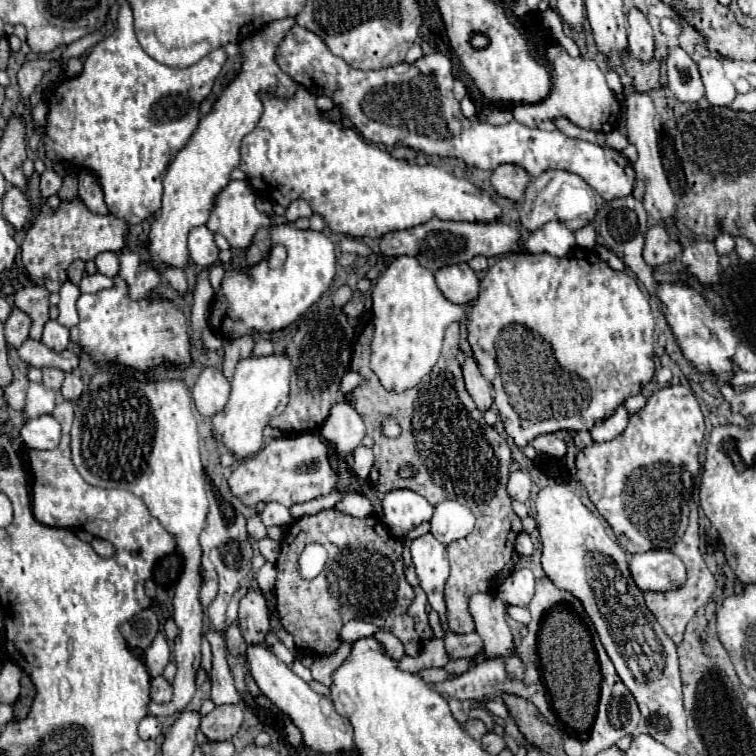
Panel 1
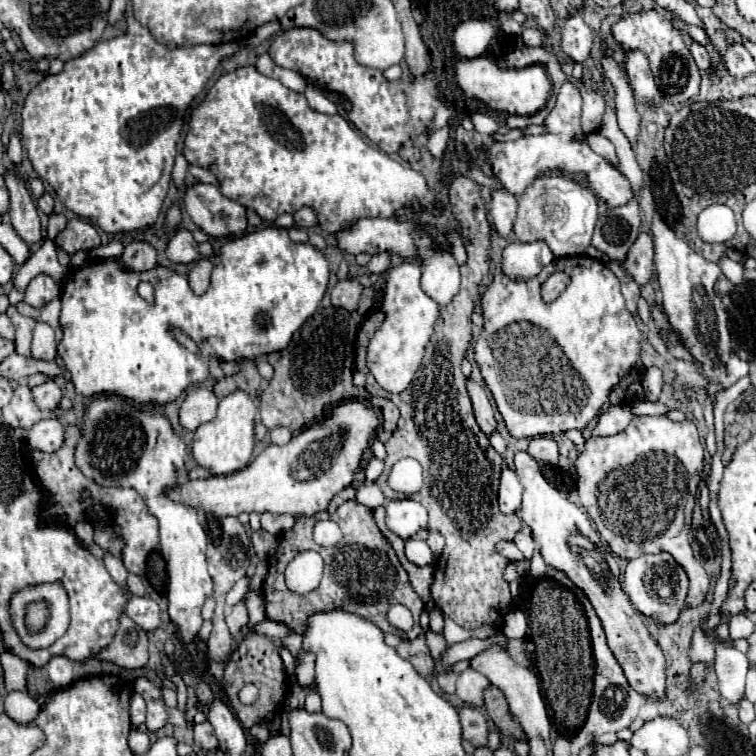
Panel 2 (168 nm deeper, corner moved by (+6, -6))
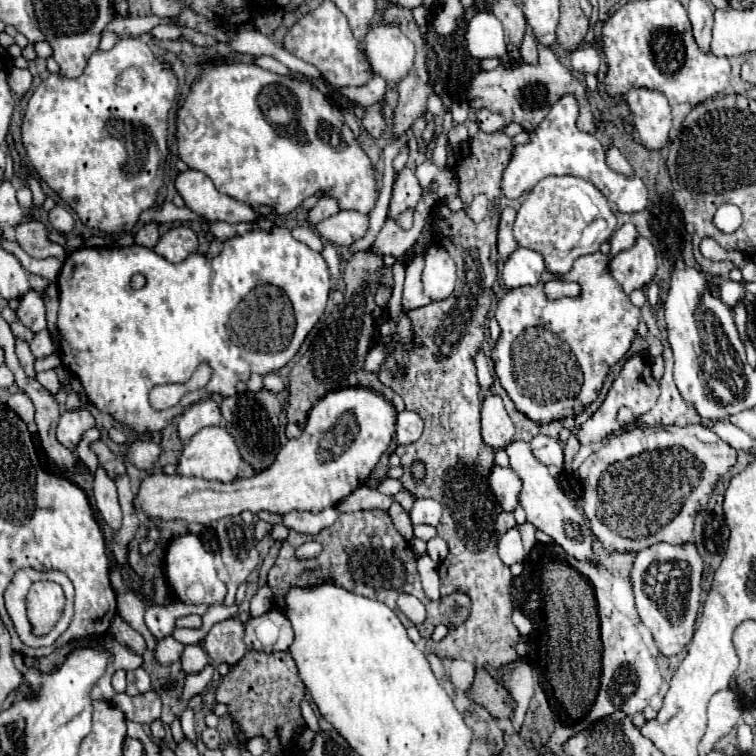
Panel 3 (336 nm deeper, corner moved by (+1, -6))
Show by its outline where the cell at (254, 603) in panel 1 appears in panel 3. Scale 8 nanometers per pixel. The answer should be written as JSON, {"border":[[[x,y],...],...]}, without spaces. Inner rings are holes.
{"border":[[[250,651],[242,661],[238,661],[230,669],[230,673],[218,685],[216,703],[228,705],[230,715],[238,723],[246,741],[254,737],[264,737],[268,741],[270,753],[292,753],[296,751],[294,735],[298,735],[298,731],[304,729],[304,719],[300,713],[300,703],[304,695],[306,687],[300,681],[296,663],[288,651]]]}

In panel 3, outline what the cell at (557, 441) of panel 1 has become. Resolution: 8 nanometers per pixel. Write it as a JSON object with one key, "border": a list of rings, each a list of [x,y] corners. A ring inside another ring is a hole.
{"border":[[[536,435],[530,445],[532,445],[532,453],[536,455],[536,459],[540,459],[544,465],[562,467],[562,445],[558,439]]]}

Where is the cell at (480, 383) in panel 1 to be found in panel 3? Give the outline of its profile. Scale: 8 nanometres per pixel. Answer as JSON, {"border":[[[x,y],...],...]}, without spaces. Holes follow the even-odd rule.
{"border":[[[488,395],[482,401],[482,439],[494,451],[504,449],[514,437],[514,423],[508,417],[498,395]]]}

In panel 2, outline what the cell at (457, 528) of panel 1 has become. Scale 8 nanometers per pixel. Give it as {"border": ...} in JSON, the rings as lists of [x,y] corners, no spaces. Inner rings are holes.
{"border":[[[429,531],[427,543],[429,543],[429,547],[433,549],[433,553],[439,555],[439,553],[443,551],[443,547],[445,547],[445,537],[441,537],[441,533],[437,533],[437,531]]]}

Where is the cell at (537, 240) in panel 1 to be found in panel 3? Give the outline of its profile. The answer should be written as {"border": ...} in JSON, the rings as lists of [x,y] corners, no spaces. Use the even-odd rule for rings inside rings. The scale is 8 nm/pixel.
{"border":[[[518,247],[502,269],[502,281],[508,289],[524,287],[524,285],[536,285],[540,281],[540,275],[544,273],[544,259],[540,253],[532,249]]]}

